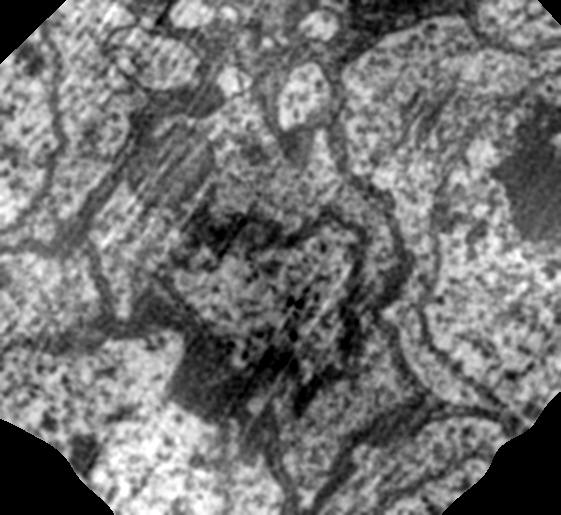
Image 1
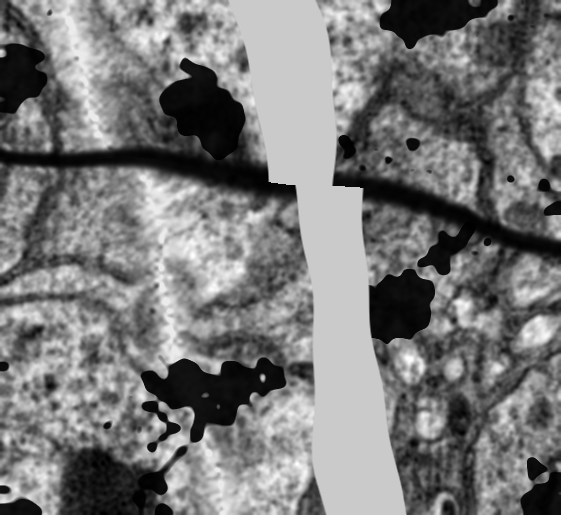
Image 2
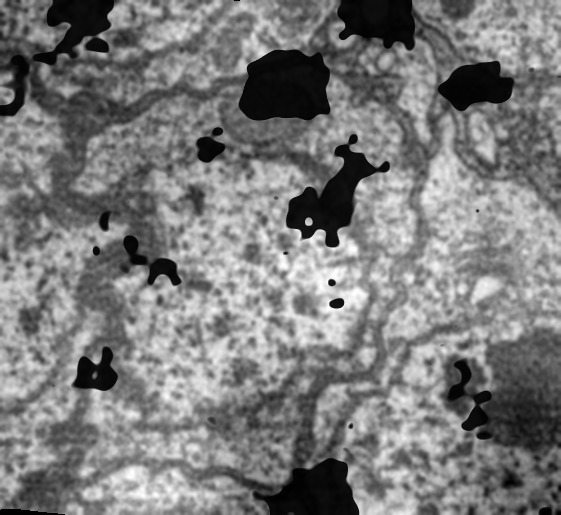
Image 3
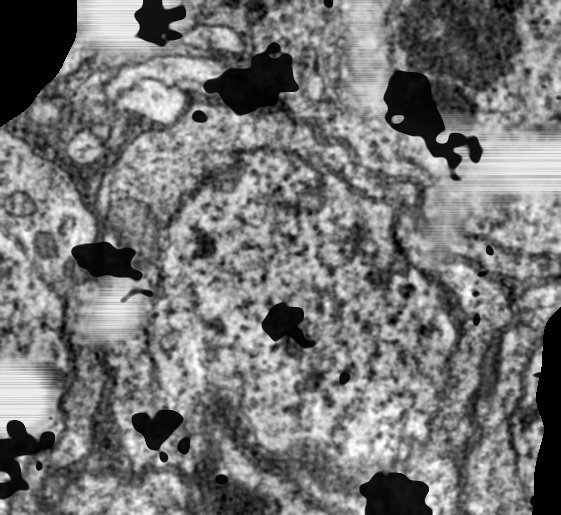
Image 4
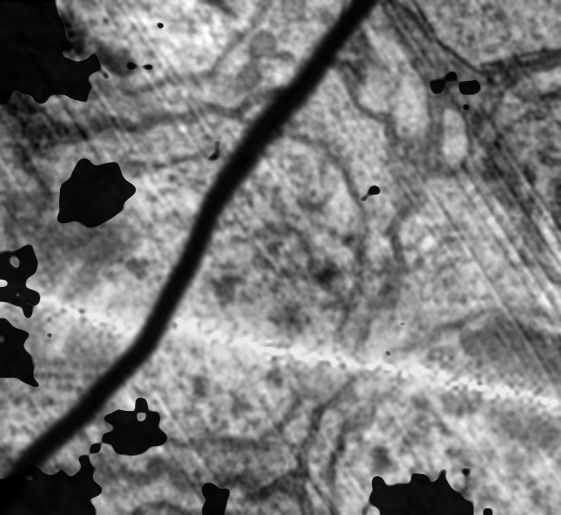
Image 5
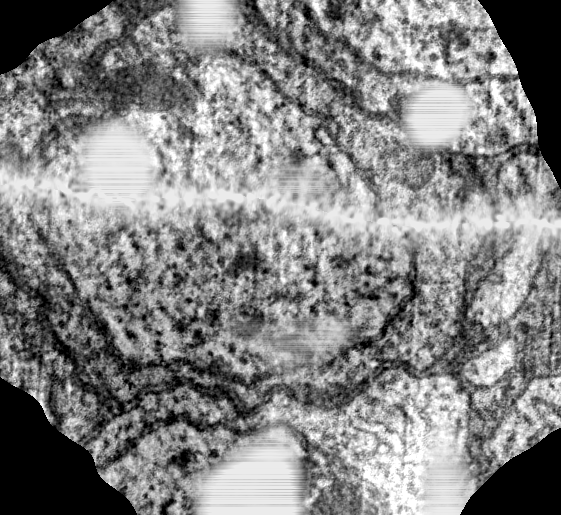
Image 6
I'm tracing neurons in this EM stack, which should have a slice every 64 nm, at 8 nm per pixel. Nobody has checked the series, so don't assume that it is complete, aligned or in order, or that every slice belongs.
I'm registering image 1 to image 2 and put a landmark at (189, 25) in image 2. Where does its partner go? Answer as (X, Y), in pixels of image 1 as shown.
(148, 472)

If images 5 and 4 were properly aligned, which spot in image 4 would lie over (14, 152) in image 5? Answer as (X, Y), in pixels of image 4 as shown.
(121, 493)

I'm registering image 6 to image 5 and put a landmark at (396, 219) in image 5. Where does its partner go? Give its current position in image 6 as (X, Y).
(395, 362)

